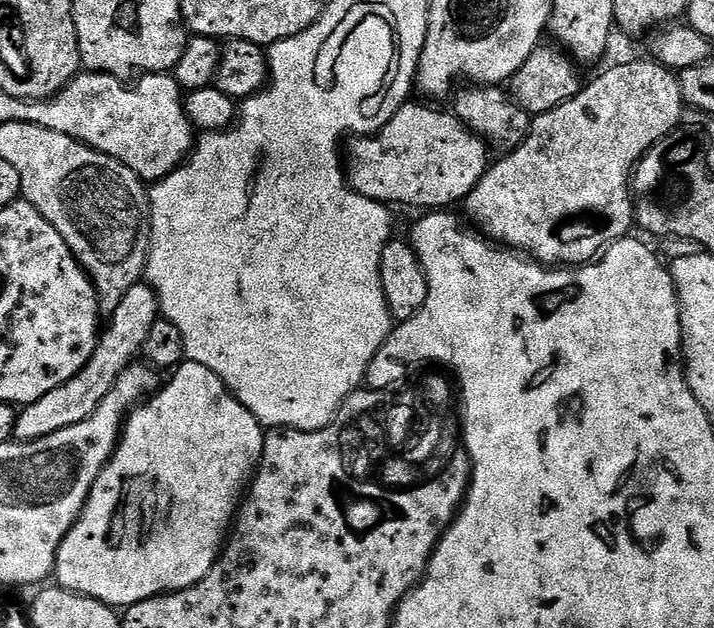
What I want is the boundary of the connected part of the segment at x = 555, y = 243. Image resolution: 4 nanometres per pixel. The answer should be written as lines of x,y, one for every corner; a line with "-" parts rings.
651,58
643,59
606,69
597,80
587,81
570,102
535,117
527,138
489,167
462,201
463,215
468,215
489,241
527,254
537,264
579,266
597,259
609,244
631,233
634,209
630,181
636,163
662,137
681,127
686,112
679,75

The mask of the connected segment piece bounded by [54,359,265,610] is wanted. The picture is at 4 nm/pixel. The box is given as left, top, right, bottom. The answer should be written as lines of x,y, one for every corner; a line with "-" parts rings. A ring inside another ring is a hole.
185,359
171,373
171,376
172,381
169,384
167,381
151,399
141,403
127,417
115,451
98,474
80,516
72,523
72,528
62,538
56,550
54,580
59,587
83,596
89,596
117,610
123,610
132,604
149,600
155,596
166,596
170,592
181,592
190,586
194,586
202,578
206,578
206,574
214,566
216,557
220,555
221,547
226,540
226,533
229,531
238,511
238,505
245,495
246,485
251,481
256,466
260,463
265,429
262,427
260,420
254,418
254,414
250,414
250,410
246,410
246,406
242,406
242,402
238,402
232,397
228,387
218,378
218,374
214,374
214,370
206,370
206,366

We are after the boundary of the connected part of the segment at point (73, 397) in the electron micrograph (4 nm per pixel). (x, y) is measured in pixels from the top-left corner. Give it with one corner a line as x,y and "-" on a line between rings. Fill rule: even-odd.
141,282
134,285
123,295
122,301
110,314
110,327
108,325
101,331
98,338
94,354
91,355
90,361
79,371
69,382
58,386
49,394
44,395
36,403
25,405
16,417
16,424
13,428
13,435
18,440
37,440
45,437
46,434
54,433
55,430
65,429
66,426
76,425
84,421
97,409
102,398
109,393
111,386
117,381
118,374
128,368
128,365
139,355
141,348
146,340
147,331
150,330
156,319
159,319
159,304
156,298
156,292
153,291
147,283

